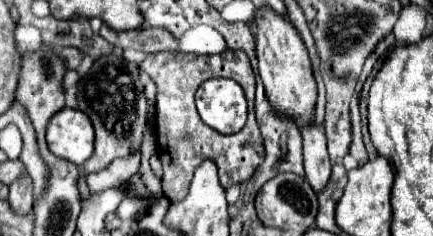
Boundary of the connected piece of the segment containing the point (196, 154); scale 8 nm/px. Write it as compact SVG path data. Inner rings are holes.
M230 50L220 56L194 56L184 52L158 52L146 56L140 64L142 70L156 82L156 132L158 132L158 150L160 160L164 166L162 186L164 194L170 202L180 202L190 188L190 180L194 170L206 160L214 160L220 170L220 182L224 188L234 184L242 184L248 180L264 156L262 136L254 118L254 90L256 90L256 76L250 66L248 56L242 50ZM208 78L234 78L246 92L248 100L248 122L246 126L230 136L214 134L214 129L204 124L195 105L195 93L198 86Z

